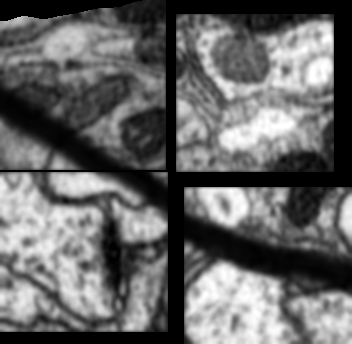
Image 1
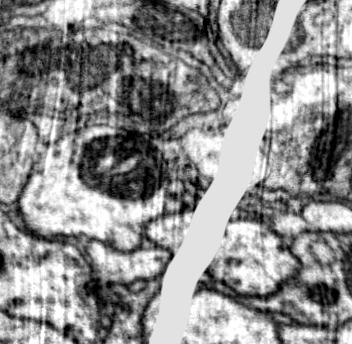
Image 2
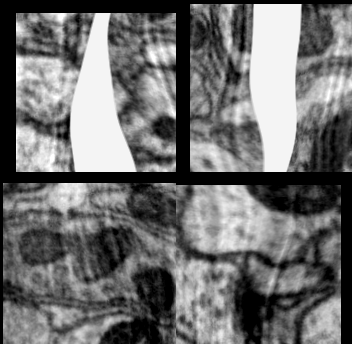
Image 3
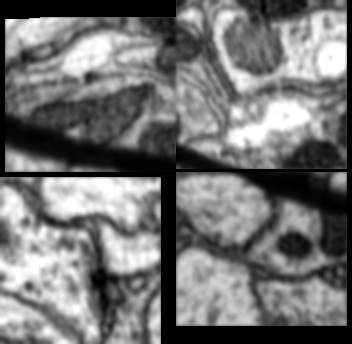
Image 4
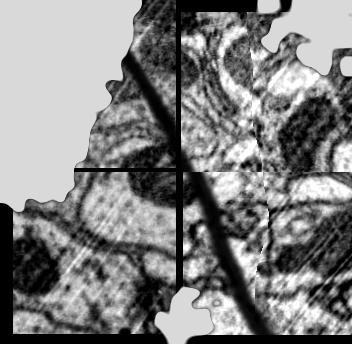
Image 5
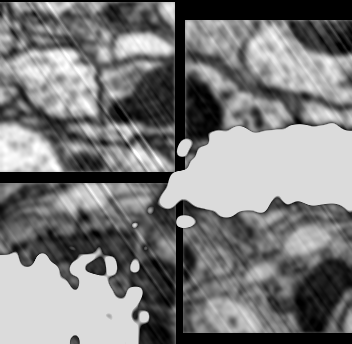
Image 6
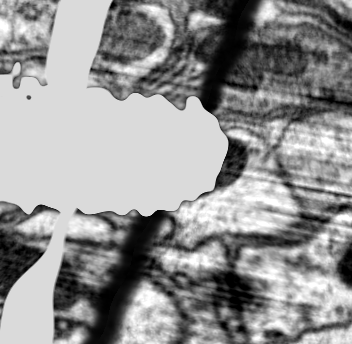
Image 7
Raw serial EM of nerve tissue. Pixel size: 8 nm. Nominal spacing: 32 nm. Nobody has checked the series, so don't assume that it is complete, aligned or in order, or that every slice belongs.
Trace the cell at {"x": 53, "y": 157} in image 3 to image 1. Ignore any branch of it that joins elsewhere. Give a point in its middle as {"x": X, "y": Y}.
{"x": 240, "y": 314}

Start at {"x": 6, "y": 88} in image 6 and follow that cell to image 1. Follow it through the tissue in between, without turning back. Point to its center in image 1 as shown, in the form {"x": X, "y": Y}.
{"x": 149, "y": 224}

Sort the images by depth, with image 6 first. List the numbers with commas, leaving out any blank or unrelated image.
6, 5, 7, 2, 4, 3, 1

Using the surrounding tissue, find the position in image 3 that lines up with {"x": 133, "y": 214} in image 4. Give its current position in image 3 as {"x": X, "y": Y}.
{"x": 295, "y": 252}

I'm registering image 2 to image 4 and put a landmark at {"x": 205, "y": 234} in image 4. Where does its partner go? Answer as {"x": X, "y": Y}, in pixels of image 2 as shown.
{"x": 222, "y": 279}

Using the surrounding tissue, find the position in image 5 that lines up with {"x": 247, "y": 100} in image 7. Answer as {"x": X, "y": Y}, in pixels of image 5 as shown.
{"x": 122, "y": 110}

